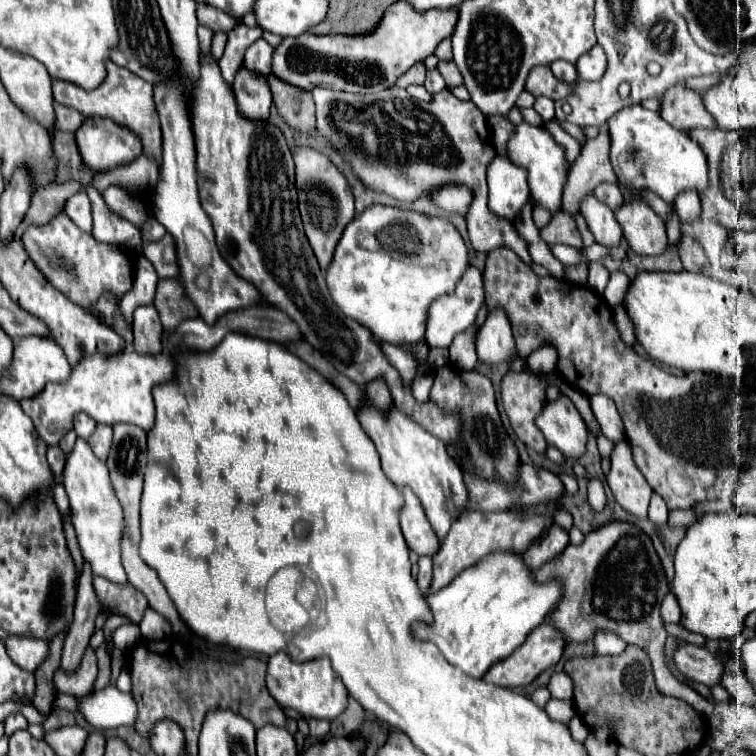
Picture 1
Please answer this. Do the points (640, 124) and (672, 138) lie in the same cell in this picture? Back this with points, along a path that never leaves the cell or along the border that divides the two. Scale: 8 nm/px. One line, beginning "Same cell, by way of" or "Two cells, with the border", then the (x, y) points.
Same cell, by way of (656, 137)

